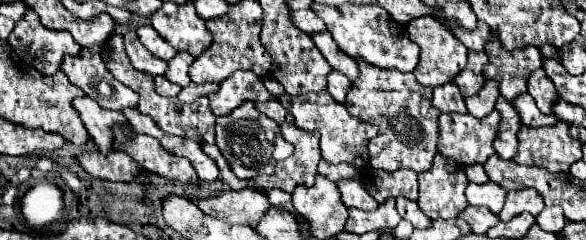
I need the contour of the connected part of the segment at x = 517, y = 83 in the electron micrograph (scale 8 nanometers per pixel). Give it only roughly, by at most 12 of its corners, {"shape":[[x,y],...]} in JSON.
{"shape":[[493,32],[485,78],[507,102],[543,66],[539,48],[503,50]]}

